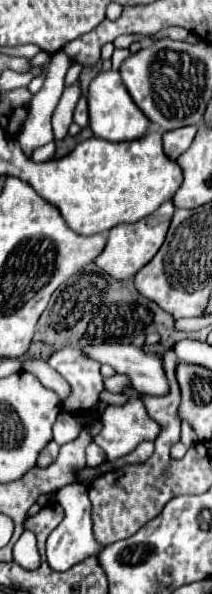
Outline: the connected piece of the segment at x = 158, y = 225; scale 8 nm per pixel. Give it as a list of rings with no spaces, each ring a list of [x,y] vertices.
[[[168,201],[154,215],[148,215],[148,217],[136,221],[136,223],[124,223],[124,225],[116,225],[114,229],[110,229],[110,237],[108,237],[106,249],[96,259],[96,265],[102,271],[108,271],[108,275],[112,275],[116,279],[134,277],[162,247],[174,211],[176,211],[176,205],[172,201]]]

